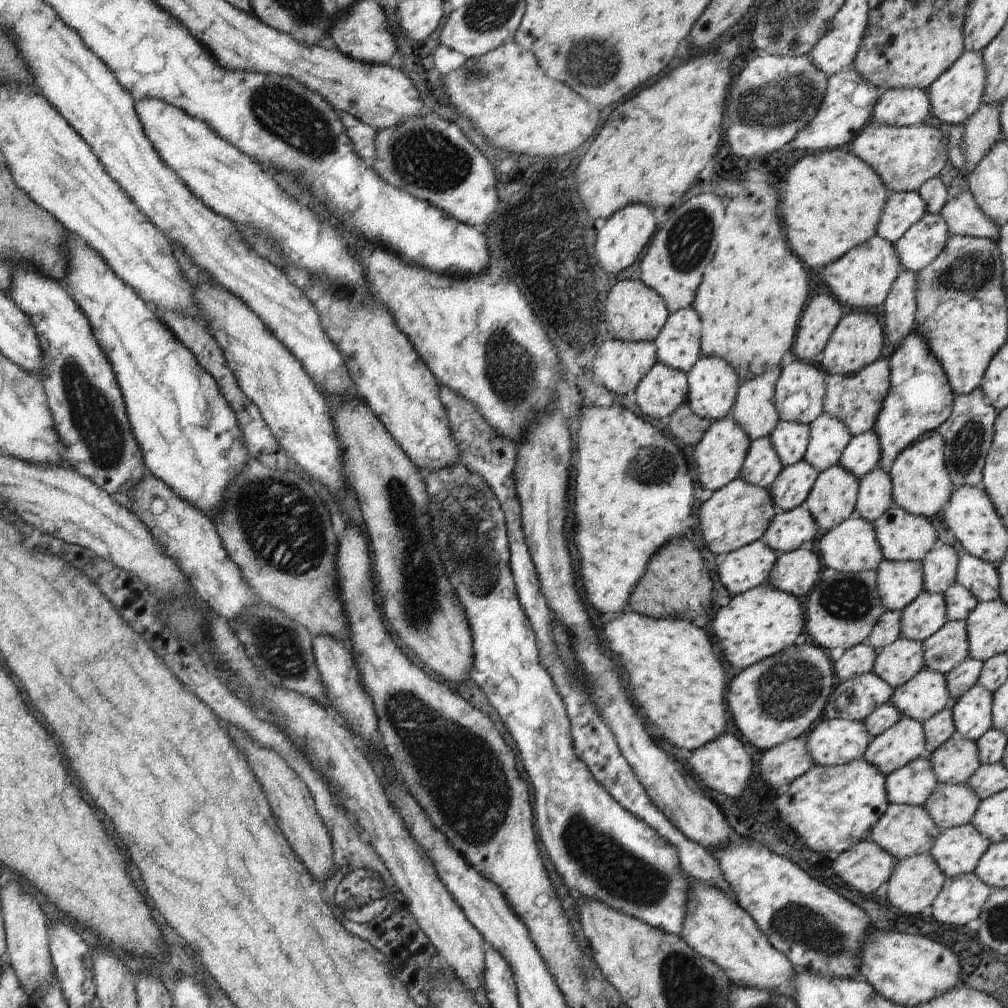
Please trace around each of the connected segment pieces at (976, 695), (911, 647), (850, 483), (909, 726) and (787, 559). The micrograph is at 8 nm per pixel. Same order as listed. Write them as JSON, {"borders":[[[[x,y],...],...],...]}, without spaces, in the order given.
{"borders":[[[[975,685],[955,700],[951,709],[955,730],[963,738],[978,741],[992,729],[992,696],[982,686]]],[[[902,636],[878,651],[873,664],[873,674],[896,689],[925,668],[922,642]]],[[[840,464],[819,474],[808,499],[801,505],[827,532],[855,515],[859,479]]],[[[902,715],[894,726],[871,739],[863,758],[888,777],[906,764],[925,756],[925,748],[922,723]]],[[[809,547],[779,554],[767,584],[793,596],[804,596],[815,587],[823,569],[821,558]]]]}

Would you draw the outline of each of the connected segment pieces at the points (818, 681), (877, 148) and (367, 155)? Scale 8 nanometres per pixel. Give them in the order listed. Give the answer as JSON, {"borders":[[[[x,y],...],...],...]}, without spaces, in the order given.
{"borders":[[[[814,644],[794,645],[732,678],[726,703],[738,732],[764,752],[812,731],[836,683],[833,661],[827,650]]],[[[870,122],[852,140],[850,152],[872,166],[892,193],[910,193],[917,192],[928,180],[939,177],[940,172],[950,164],[948,150],[948,142],[938,128],[924,123],[896,127]]],[[[343,111],[338,113],[338,118],[344,124],[346,134],[352,140],[352,149],[358,156],[369,163],[376,160],[376,136],[378,136],[378,131]]]]}

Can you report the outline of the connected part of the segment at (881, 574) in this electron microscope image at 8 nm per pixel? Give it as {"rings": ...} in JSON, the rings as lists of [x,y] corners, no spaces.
{"rings":[[[882,561],[876,568],[878,596],[887,611],[903,611],[924,592],[922,561]]]}

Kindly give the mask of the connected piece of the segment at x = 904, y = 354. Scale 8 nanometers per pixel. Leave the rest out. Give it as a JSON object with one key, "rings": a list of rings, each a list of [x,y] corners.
{"rings":[[[914,330],[906,334],[895,347],[889,360],[890,390],[878,414],[874,432],[880,440],[880,466],[890,468],[896,456],[924,434],[937,430],[952,413],[955,394],[936,356],[924,342],[924,336]]]}

